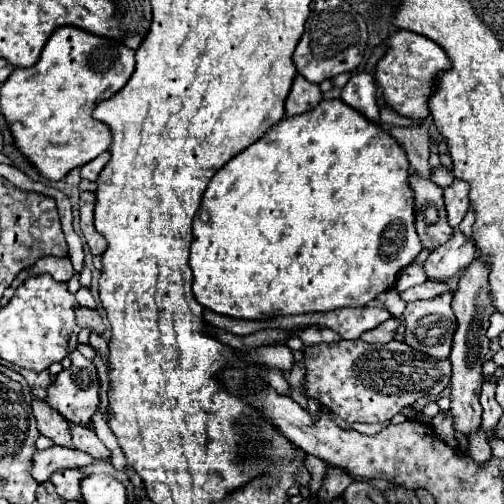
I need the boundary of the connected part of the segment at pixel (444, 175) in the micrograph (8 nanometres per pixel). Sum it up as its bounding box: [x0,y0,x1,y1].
[433,167,455,187]

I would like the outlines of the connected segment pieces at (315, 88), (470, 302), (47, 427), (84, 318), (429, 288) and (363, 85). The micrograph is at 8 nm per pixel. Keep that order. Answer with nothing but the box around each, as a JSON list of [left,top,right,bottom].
[[285,75,323,115],[449,257,495,435],[33,399,73,447],[77,305,105,333],[401,279,451,303],[341,71,379,123]]

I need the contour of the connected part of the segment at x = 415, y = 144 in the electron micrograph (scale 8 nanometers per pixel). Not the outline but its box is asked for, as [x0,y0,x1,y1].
[383,116,432,181]

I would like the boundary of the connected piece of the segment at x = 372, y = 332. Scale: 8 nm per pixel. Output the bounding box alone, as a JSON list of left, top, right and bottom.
[361,319,397,343]

